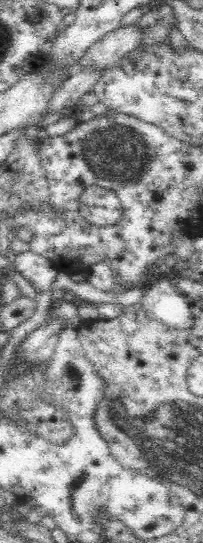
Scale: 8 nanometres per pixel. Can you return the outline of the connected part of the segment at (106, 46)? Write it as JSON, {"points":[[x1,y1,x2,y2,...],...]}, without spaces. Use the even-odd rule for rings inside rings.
{"points":[[134,24,128,27,118,27,92,45,86,51,86,55,79,59,78,65,86,70,94,68,104,73,118,65,119,61,130,51,140,48,149,37,147,30,140,30]]}

